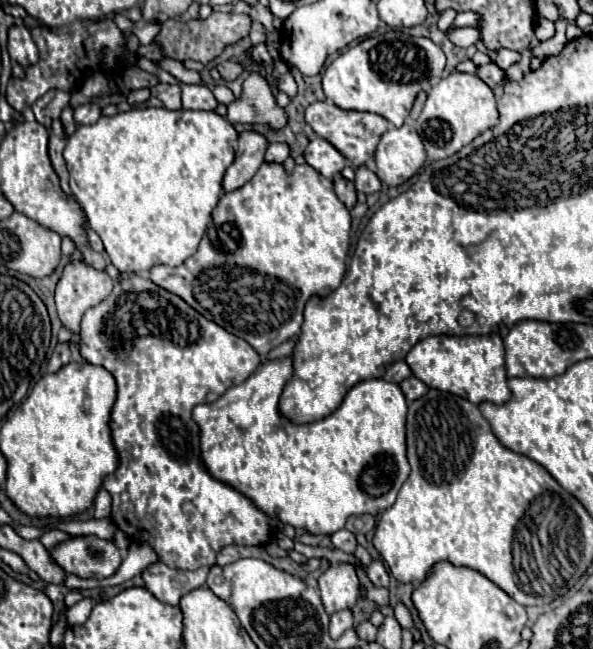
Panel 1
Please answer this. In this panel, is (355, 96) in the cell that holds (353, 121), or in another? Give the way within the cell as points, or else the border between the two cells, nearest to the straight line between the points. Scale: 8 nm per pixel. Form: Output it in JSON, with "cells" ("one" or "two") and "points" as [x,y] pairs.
{"cells":"two","points":[[326,100],[332,101],[338,108],[343,108],[344,110],[379,114],[386,118],[388,122],[391,122],[392,126]]}

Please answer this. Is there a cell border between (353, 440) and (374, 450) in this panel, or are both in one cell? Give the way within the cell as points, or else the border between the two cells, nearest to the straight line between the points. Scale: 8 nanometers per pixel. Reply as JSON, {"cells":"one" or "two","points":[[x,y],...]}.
{"cells":"one","points":[[362,447]]}

